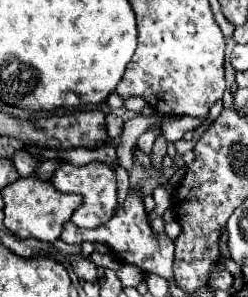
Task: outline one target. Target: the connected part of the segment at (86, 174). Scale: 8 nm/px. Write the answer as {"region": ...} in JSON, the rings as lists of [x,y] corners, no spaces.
{"region":[[[61,161],[59,169],[51,177],[51,185],[61,193],[79,193],[83,197],[83,205],[79,205],[71,217],[71,221],[81,229],[95,229],[107,223],[117,211],[117,189],[115,189],[115,171],[105,163],[93,161],[85,167],[75,167],[67,161]]]}

